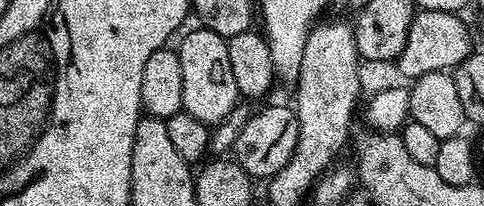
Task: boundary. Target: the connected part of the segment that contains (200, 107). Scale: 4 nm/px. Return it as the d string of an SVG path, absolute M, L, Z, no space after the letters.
M197 26L195 30L178 44L182 61L183 111L190 113L190 117L198 117L198 121L215 125L238 106L242 96L230 69L228 41L205 27Z

